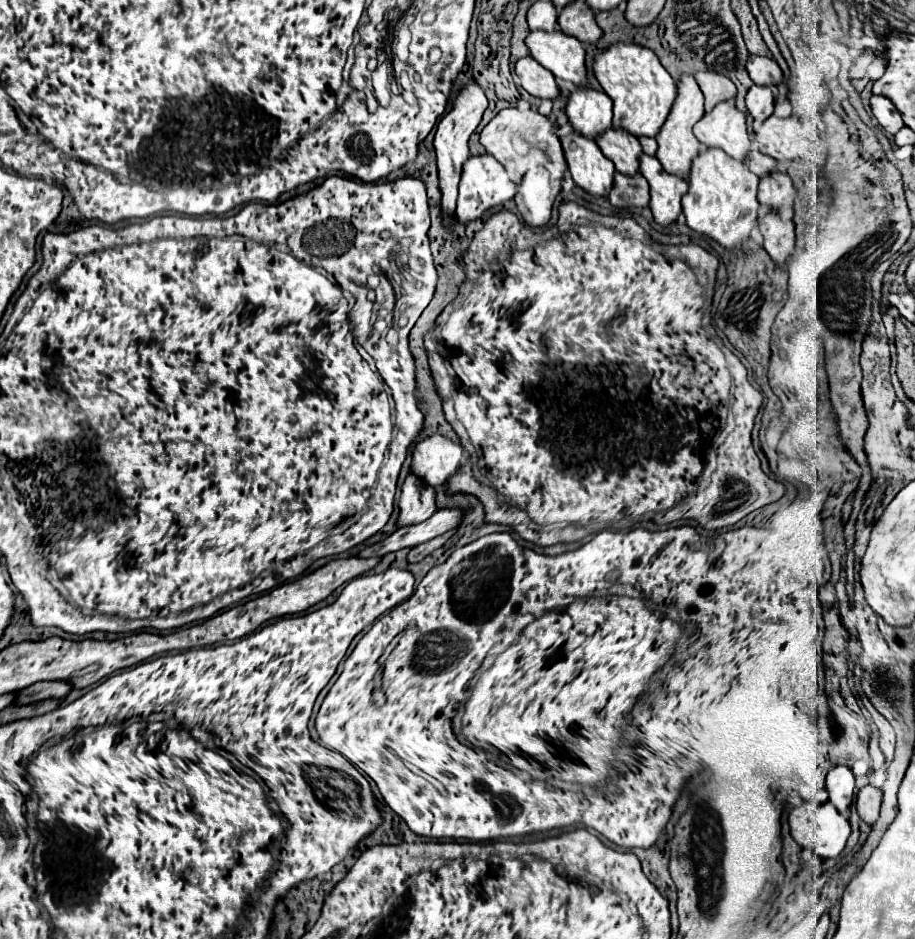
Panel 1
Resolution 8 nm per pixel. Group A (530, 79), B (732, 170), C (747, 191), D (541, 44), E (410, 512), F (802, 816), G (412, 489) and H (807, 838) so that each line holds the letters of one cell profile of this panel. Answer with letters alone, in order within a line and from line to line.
A
B C
D
E G
F H

